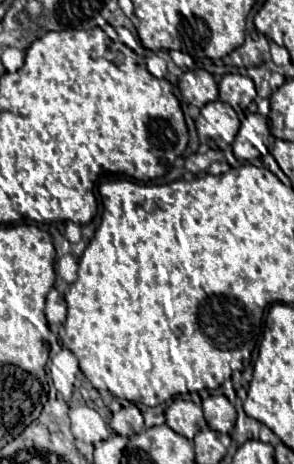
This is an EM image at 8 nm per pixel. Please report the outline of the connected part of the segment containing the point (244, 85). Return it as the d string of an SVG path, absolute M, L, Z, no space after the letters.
M226 74L222 78L218 90L220 90L220 100L230 104L238 114L244 114L244 110L257 97L254 82L248 76L242 76L242 74Z

